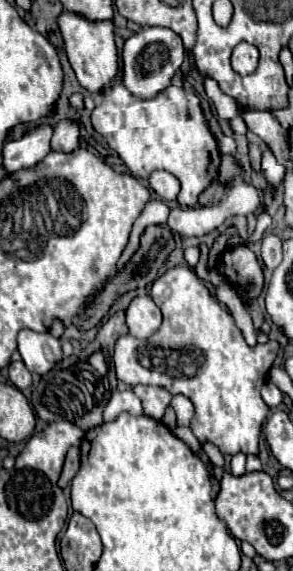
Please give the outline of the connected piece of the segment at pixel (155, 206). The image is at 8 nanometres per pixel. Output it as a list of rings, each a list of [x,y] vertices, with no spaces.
[[[153,195],[151,197],[151,201],[145,205],[145,209],[143,209],[143,213],[139,215],[139,219],[133,223],[133,231],[131,231],[131,239],[129,239],[129,247],[125,249],[125,253],[123,253],[123,257],[121,257],[121,261],[117,263],[117,269],[115,269],[115,273],[107,279],[107,281],[111,281],[117,273],[121,273],[123,271],[123,265],[131,259],[131,255],[133,255],[133,251],[139,247],[139,237],[141,237],[141,233],[145,231],[145,227],[147,225],[151,225],[151,223],[157,223],[157,225],[163,225],[165,221],[167,221],[167,215],[169,215],[169,207],[167,207],[167,203],[163,203],[157,195]]]

